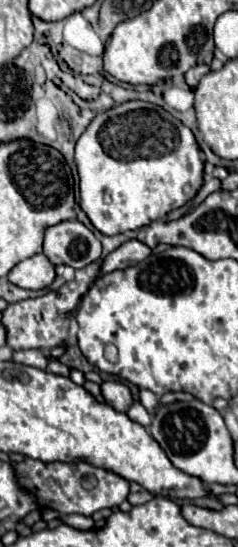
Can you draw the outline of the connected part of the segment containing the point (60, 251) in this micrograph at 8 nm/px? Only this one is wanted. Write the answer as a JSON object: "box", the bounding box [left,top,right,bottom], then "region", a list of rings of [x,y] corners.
{"box":[43,220,101,268],"region":[[[67,220],[59,222],[51,228],[45,230],[45,242],[43,242],[43,254],[57,266],[57,264],[67,264],[73,268],[85,268],[91,262],[101,258],[101,242],[97,236],[79,220]]]}

